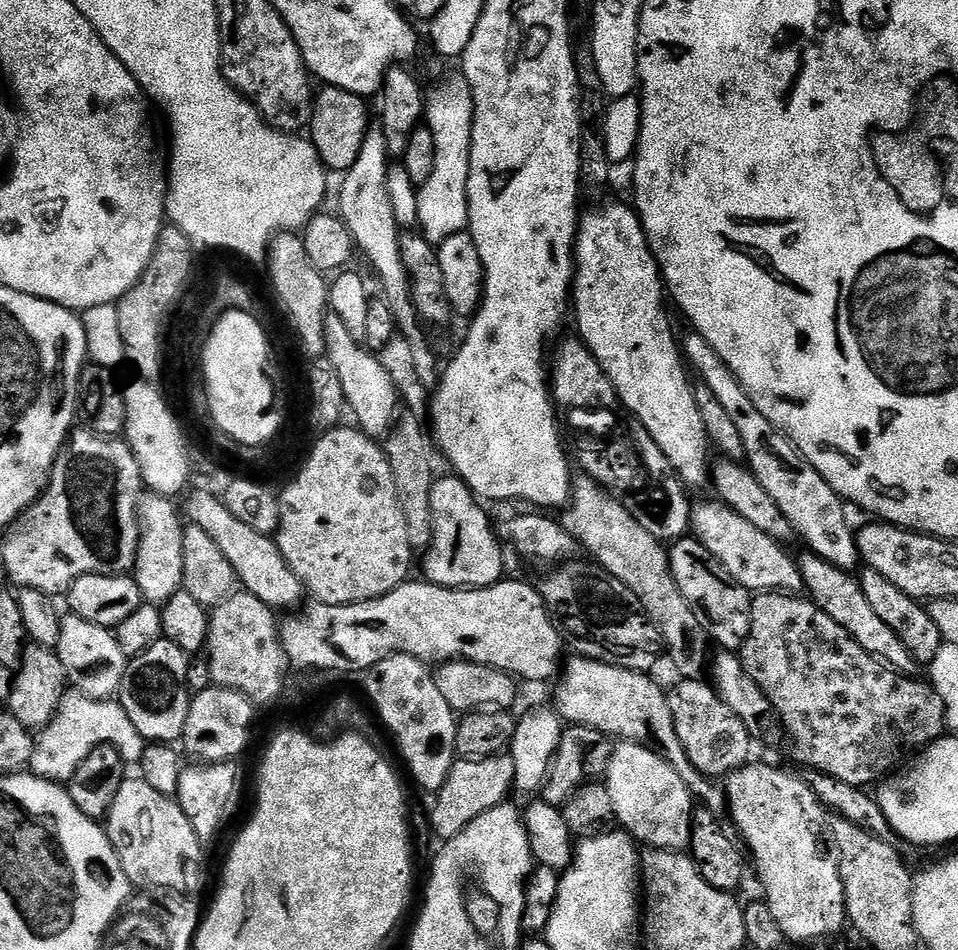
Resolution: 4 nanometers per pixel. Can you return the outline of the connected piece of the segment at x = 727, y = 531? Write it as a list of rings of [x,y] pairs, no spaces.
[[[711,499],[704,500],[701,504],[699,502],[693,503],[690,528],[695,539],[700,540],[702,546],[706,546],[706,550],[710,550],[710,554],[714,554],[714,558],[718,558],[718,562],[722,562],[722,566],[726,566],[726,570],[730,570],[730,574],[735,580],[747,588],[749,592],[753,594],[762,592],[799,593],[804,587],[804,582],[799,563],[793,557],[792,560],[788,557],[789,549],[774,538],[762,534],[762,530],[758,530],[758,526],[750,526],[750,522],[746,522],[746,518],[734,514],[734,510],[730,510],[726,505],[721,504],[719,499]]]

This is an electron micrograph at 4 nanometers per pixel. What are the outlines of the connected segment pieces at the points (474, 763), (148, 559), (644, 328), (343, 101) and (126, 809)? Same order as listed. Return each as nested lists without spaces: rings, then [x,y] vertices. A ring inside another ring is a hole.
[[[510,754],[487,756],[481,760],[465,760],[457,758],[452,763],[450,774],[446,774],[446,782],[435,797],[436,805],[432,808],[432,828],[441,836],[441,841],[454,839],[474,818],[486,814],[486,810],[494,810],[494,806],[505,803],[509,799],[508,791],[513,791],[516,783],[514,774],[514,758]]]
[[[145,491],[138,502],[136,517],[138,518],[138,554],[134,579],[138,582],[144,599],[149,604],[162,606],[175,592],[184,587],[184,567],[182,566],[182,538],[186,527],[182,512],[175,508],[173,501],[167,496],[159,496],[156,492]]]
[[[612,200],[609,204],[600,204],[590,209],[585,216],[583,213],[578,220],[574,249],[574,316],[576,312],[576,324],[580,327],[579,339],[596,355],[602,370],[606,370],[620,404],[636,415],[635,423],[646,429],[650,438],[658,442],[658,450],[670,458],[670,466],[674,466],[681,484],[689,489],[700,488],[710,480],[710,445],[702,426],[694,384],[688,381],[689,369],[678,336],[676,340],[672,333],[664,300],[666,285],[635,207],[631,203],[619,204]]]
[[[324,86],[315,93],[310,139],[329,173],[346,173],[350,166],[354,166],[354,162],[358,162],[358,154],[362,154],[362,144],[366,142],[366,134],[370,127],[368,104],[369,101],[365,97],[350,94],[350,90],[341,88]]]
[[[125,778],[120,783],[106,817],[106,831],[118,854],[118,862],[122,862],[122,870],[136,886],[153,884],[172,892],[198,887],[205,849],[198,834],[194,834],[194,826],[190,826],[190,818],[186,818],[182,806],[173,797],[158,794],[142,778],[135,779]]]

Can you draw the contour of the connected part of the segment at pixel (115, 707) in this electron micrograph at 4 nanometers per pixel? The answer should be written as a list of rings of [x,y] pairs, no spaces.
[[[75,690],[65,691],[56,716],[35,737],[31,771],[46,780],[71,781],[82,762],[103,744],[117,748],[123,760],[132,766],[139,765],[146,747],[142,734],[138,734],[134,722],[130,722],[126,710],[115,699],[95,700]]]

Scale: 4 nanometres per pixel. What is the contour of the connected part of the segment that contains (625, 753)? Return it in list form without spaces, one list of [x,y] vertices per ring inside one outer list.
[[[620,742],[613,747],[612,757],[606,769],[606,785],[613,803],[615,822],[627,832],[633,840],[649,848],[665,848],[671,852],[684,852],[692,842],[692,813],[694,811],[694,797],[686,782],[678,778],[678,770],[670,766],[661,758],[656,749],[647,744],[635,742]]]

